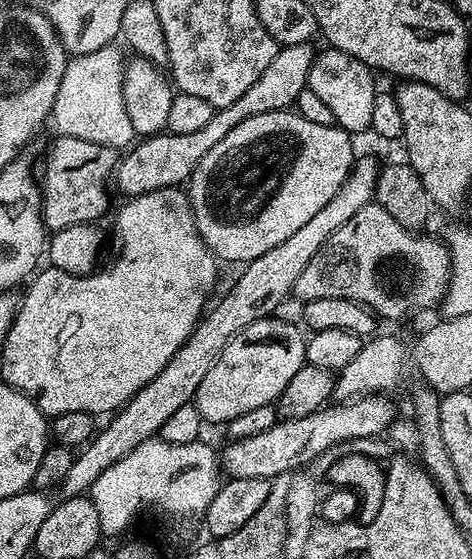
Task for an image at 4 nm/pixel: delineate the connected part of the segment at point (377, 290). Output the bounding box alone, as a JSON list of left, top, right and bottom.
[293,203,451,321]

